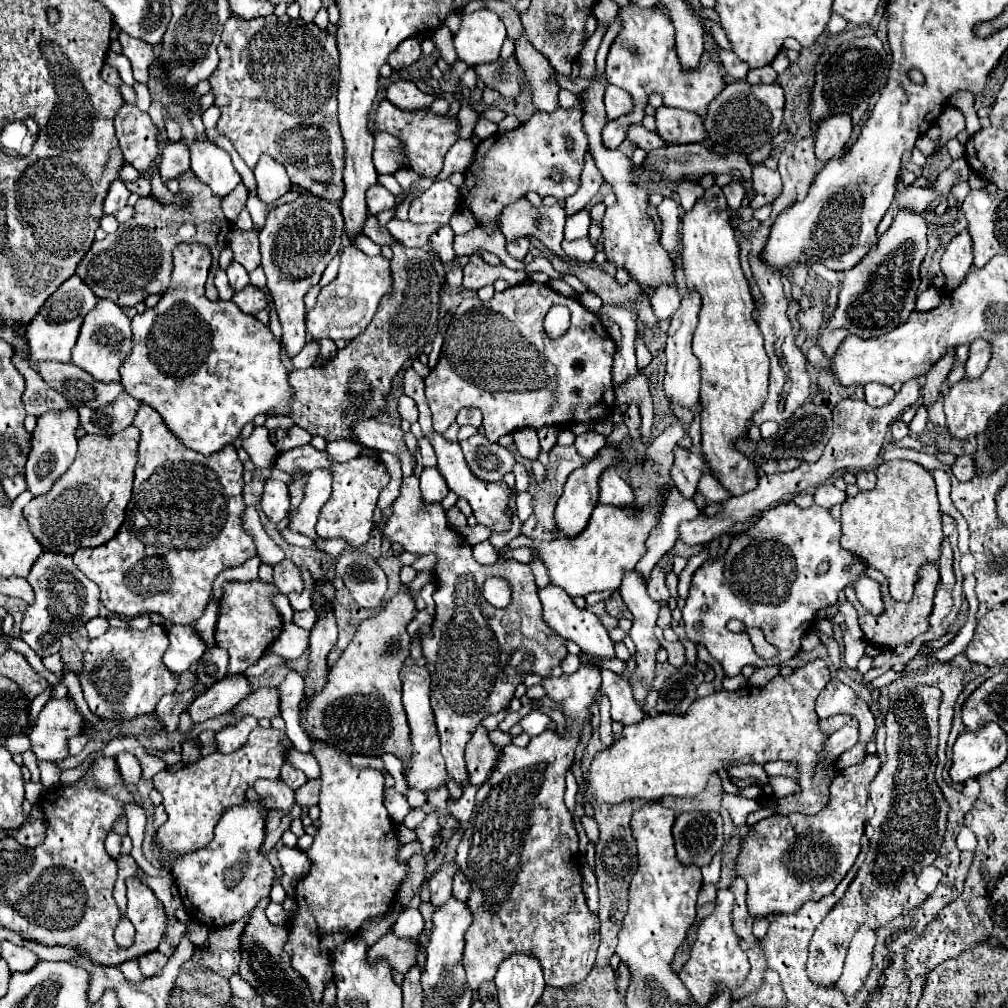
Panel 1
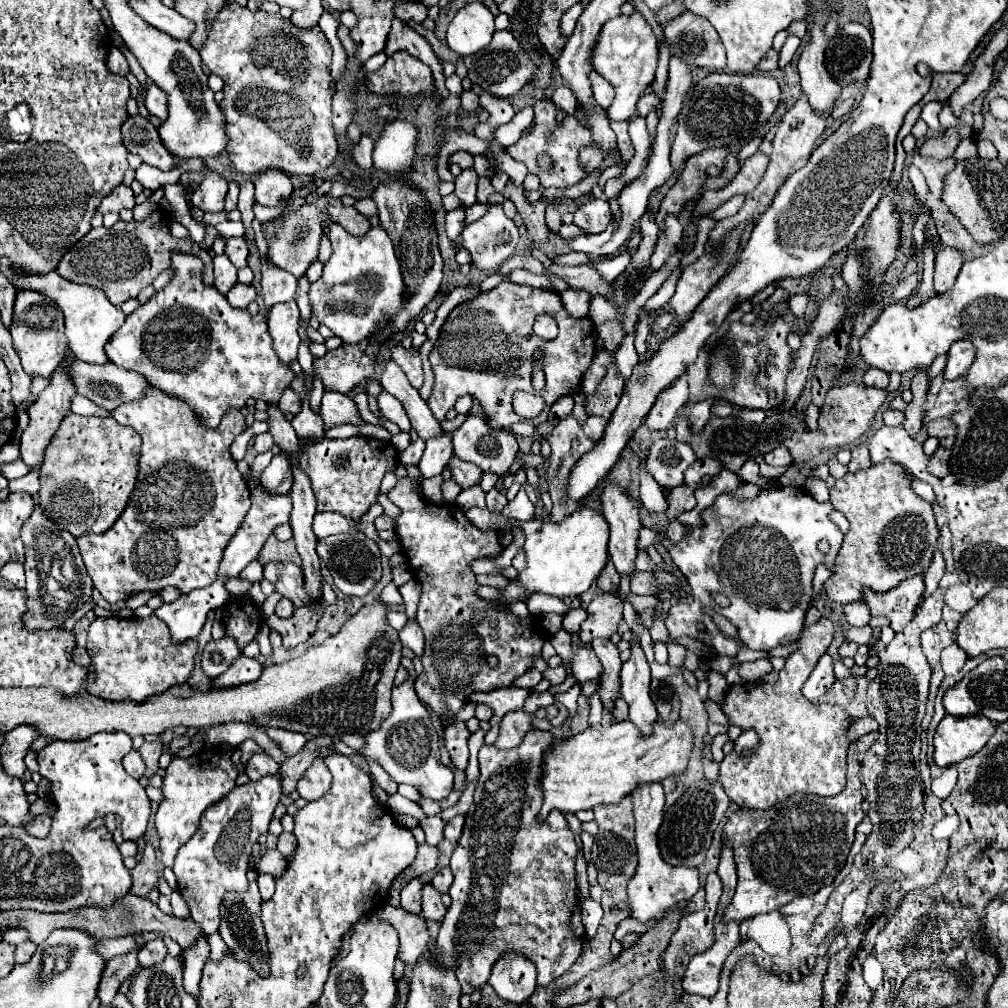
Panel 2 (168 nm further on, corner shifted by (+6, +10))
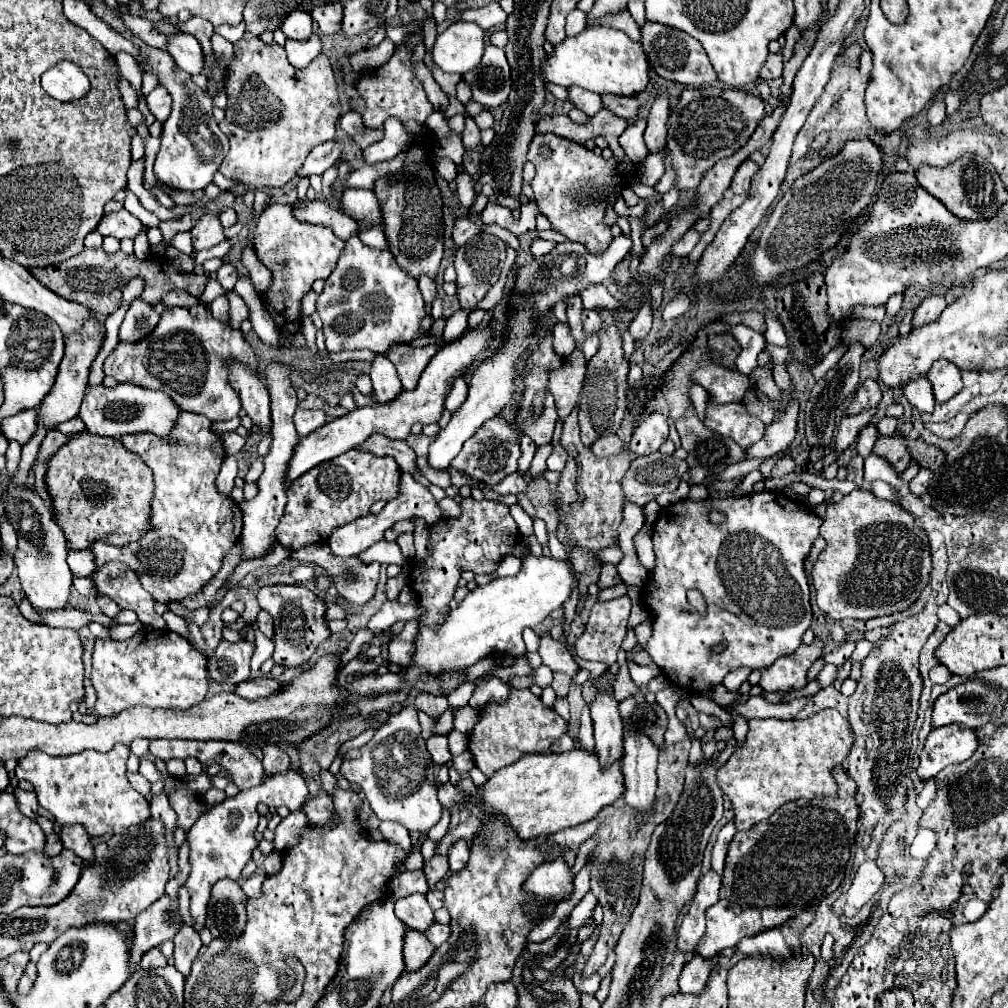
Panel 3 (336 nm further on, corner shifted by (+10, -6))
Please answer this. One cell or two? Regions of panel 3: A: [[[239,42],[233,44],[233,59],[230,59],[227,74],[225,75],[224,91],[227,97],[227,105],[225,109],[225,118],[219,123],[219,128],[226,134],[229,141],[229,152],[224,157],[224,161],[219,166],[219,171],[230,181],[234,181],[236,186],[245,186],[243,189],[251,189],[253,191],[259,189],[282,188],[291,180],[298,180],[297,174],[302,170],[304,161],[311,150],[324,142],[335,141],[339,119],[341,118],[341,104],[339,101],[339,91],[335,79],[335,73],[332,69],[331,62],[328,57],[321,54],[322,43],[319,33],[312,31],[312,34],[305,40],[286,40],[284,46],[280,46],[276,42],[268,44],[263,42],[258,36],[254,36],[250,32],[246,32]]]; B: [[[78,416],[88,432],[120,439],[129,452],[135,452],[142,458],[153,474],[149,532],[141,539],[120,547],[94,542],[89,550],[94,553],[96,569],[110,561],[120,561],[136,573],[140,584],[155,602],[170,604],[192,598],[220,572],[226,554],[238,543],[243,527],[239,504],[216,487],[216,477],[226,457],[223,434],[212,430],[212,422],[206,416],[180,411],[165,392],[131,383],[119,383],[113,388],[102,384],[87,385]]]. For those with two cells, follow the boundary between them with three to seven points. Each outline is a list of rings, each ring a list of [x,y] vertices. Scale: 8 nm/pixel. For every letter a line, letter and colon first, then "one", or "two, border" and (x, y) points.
A: two, border (283, 46), (286, 58), (298, 68), (303, 67), (320, 54)
B: two, border (181, 411), (166, 435), (157, 435), (151, 431), (140, 431), (123, 434), (120, 438)

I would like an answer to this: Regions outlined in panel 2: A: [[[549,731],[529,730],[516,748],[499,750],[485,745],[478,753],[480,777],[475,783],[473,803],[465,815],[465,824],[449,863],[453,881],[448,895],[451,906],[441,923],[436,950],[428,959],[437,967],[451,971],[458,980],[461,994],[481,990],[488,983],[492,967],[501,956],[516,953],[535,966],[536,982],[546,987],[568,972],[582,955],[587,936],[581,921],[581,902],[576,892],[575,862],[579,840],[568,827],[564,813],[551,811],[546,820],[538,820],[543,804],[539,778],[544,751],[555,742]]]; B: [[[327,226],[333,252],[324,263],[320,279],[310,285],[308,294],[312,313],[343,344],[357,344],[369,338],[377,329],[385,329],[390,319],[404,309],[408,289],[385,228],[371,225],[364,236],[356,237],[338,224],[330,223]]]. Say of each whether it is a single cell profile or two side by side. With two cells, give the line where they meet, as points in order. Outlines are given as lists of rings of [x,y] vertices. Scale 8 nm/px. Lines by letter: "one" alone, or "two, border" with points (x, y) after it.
A: one
B: one

